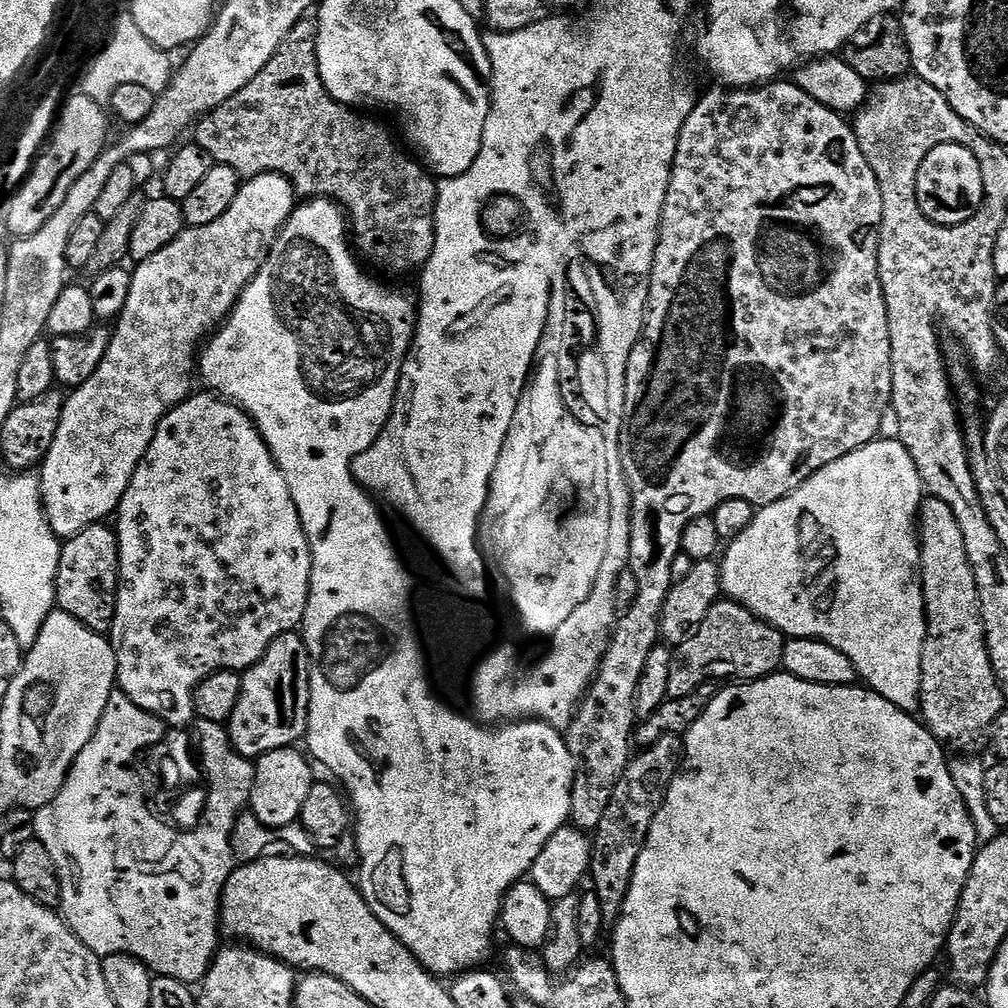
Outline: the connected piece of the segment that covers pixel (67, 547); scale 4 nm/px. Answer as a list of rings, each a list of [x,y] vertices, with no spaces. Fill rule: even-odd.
[[[107,523],[92,524],[76,536],[69,536],[60,549],[56,575],[59,611],[70,614],[90,630],[111,633],[116,613],[116,591],[120,588],[120,544]],[[108,527],[108,528],[107,528]]]

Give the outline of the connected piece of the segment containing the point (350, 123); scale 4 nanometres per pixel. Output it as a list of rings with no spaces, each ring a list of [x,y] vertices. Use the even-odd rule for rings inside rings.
[[[305,18],[296,23],[294,30],[290,30],[290,34],[286,34],[282,46],[278,46],[274,58],[270,58],[270,62],[262,70],[262,74],[258,74],[254,78],[254,82],[242,86],[242,90],[238,90],[238,94],[234,94],[234,98],[222,102],[222,106],[218,106],[213,112],[209,112],[207,116],[203,117],[203,119],[195,125],[194,133],[196,132],[196,136],[194,136],[194,140],[195,143],[202,146],[202,150],[209,152],[215,163],[230,166],[230,170],[234,170],[242,178],[251,178],[253,176],[261,176],[267,172],[273,172],[274,174],[287,178],[292,184],[292,188],[295,190],[297,197],[335,200],[341,209],[350,217],[350,232],[354,237],[355,251],[359,253],[365,261],[368,259],[374,267],[381,268],[384,272],[414,271],[413,273],[415,273],[417,270],[423,269],[424,265],[428,263],[434,250],[434,238],[436,237],[436,190],[438,184],[403,147],[400,149],[399,146],[392,141],[391,134],[388,133],[378,121],[371,120],[368,116],[371,115],[361,114],[359,111],[349,108],[347,104],[338,103],[326,90],[326,86],[322,82],[320,71],[318,70],[316,22],[315,19]]]

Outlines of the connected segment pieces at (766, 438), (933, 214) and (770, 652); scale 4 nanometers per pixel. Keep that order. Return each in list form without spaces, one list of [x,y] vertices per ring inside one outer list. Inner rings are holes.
[[[784,83],[761,84],[758,88],[715,86],[697,99],[678,138],[670,190],[662,210],[660,237],[648,279],[648,315],[644,318],[644,332],[626,366],[624,425],[621,426],[620,446],[622,466],[632,495],[628,563],[634,578],[638,578],[638,598],[634,598],[634,606],[626,609],[617,619],[612,629],[612,641],[608,643],[600,668],[566,729],[568,749],[576,763],[570,820],[577,828],[594,830],[598,822],[602,822],[602,814],[606,814],[606,806],[610,806],[614,786],[618,786],[618,778],[622,778],[634,755],[638,678],[642,678],[650,650],[657,648],[662,640],[660,615],[674,583],[672,563],[682,551],[682,538],[688,523],[694,518],[710,516],[715,508],[722,506],[722,502],[730,502],[730,498],[742,498],[757,506],[786,498],[786,494],[798,490],[798,486],[822,470],[822,466],[830,466],[830,462],[838,462],[838,458],[877,439],[884,424],[884,411],[887,413],[892,403],[890,322],[886,318],[886,298],[878,278],[878,242],[882,226],[882,190],[878,190],[878,178],[874,178],[874,170],[870,170],[870,162],[866,162],[858,146],[853,125],[849,121],[847,124],[841,113],[822,106],[822,102],[814,102],[814,98],[810,98],[810,94],[806,94],[806,90],[796,83]]]
[[[943,144],[930,150],[930,154],[922,162],[920,178],[916,181],[916,191],[920,197],[922,214],[938,226],[953,228],[974,218],[974,214],[978,214],[982,206],[984,201],[982,166],[966,146]]]
[[[721,598],[708,611],[706,618],[702,618],[700,625],[692,629],[681,644],[675,645],[670,666],[668,699],[686,698],[686,694],[709,682],[747,682],[773,675],[783,665],[785,643],[786,637],[783,632],[770,626],[765,620],[757,618],[749,608],[743,608],[735,600]]]

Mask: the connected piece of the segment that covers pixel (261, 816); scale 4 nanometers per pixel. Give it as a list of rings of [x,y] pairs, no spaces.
[[[296,746],[282,750],[270,750],[255,761],[256,773],[248,803],[250,810],[256,815],[258,822],[262,822],[264,828],[269,830],[288,828],[300,819],[302,805],[306,803],[306,797],[310,795],[314,783],[313,761],[303,751],[300,753],[300,750]]]

